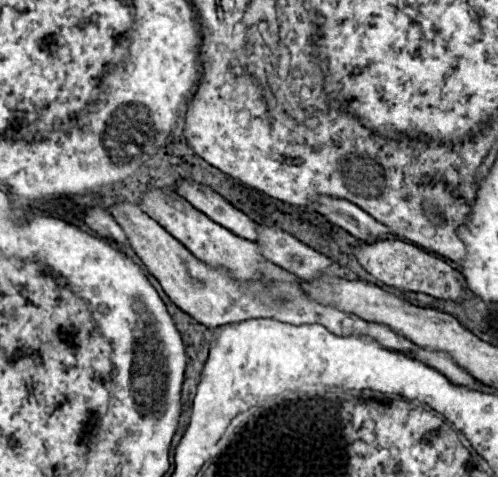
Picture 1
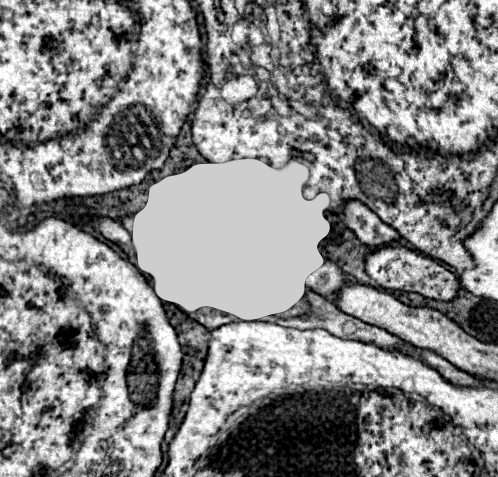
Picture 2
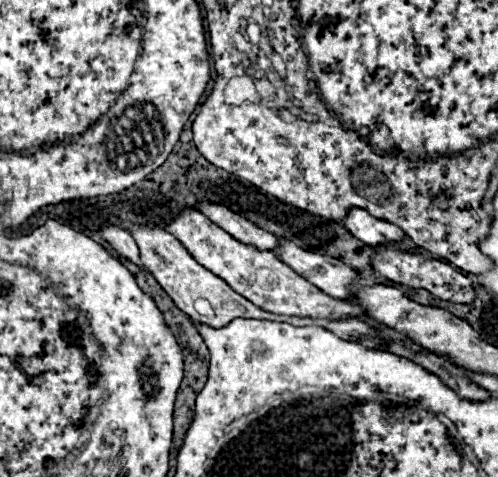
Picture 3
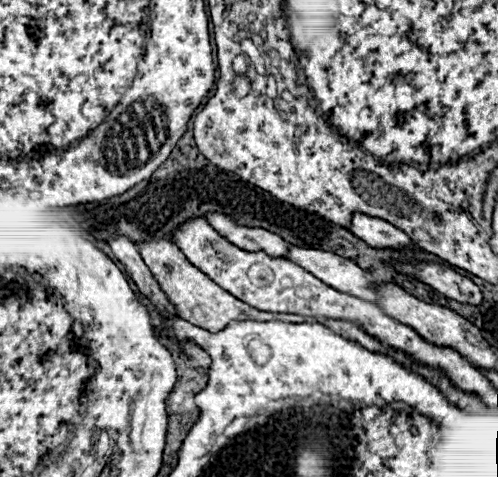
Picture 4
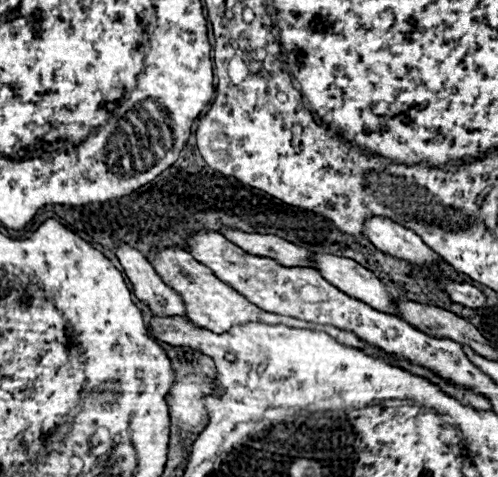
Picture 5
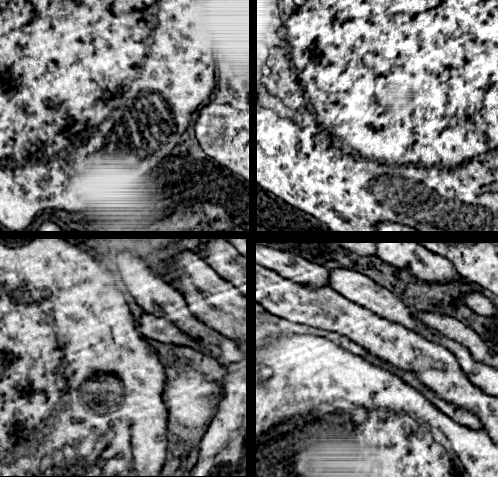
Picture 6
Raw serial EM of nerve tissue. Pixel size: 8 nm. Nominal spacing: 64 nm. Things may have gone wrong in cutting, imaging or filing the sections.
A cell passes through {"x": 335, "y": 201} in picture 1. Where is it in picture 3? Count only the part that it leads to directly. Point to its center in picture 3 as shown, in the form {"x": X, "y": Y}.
{"x": 375, "y": 232}

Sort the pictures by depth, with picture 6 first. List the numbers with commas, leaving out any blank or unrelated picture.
6, 5, 4, 3, 2, 1

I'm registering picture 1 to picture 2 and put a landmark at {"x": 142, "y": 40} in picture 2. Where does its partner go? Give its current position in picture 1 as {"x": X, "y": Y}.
{"x": 143, "y": 38}

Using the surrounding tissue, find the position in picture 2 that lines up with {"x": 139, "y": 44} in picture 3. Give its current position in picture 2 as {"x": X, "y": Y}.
{"x": 138, "y": 46}

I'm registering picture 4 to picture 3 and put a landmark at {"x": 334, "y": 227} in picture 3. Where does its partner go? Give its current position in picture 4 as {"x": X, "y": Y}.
{"x": 331, "y": 225}

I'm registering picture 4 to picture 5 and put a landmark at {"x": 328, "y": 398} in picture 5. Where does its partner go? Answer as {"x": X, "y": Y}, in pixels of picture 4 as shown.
{"x": 329, "y": 393}

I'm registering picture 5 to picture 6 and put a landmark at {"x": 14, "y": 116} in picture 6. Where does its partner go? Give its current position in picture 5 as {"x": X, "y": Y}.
{"x": 17, "y": 119}

